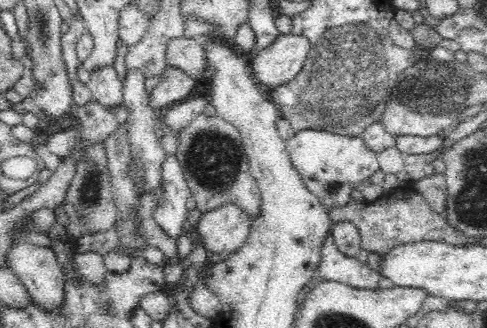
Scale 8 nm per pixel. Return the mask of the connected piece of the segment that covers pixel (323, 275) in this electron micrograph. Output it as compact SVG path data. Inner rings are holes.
M328 233L321 248L321 261L317 268L321 279L340 282L359 289L378 289L381 274L356 257L348 257L340 252L334 243L332 233Z

